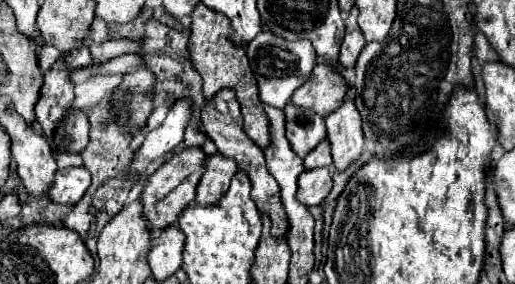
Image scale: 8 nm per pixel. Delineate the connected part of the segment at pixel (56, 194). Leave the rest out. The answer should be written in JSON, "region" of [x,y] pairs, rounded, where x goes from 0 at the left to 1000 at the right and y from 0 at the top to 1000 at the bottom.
{"region":[[[163,581],[117,595],[105,630],[105,658],[97,673],[97,701],[105,715],[148,722],[163,694],[175,651],[179,651],[179,616]]]}

